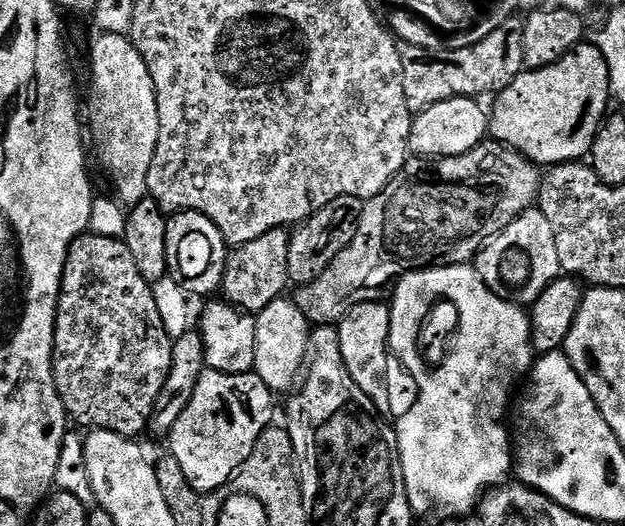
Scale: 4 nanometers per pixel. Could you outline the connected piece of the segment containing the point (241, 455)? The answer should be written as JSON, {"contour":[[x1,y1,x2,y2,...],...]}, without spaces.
{"contour":[[214,369,202,373,187,407,179,415,175,427,167,434,168,452,178,460,189,488,197,494,213,494,224,490,225,484,234,480,237,470,258,448,261,432,273,417,275,393,255,372,220,373]]}

